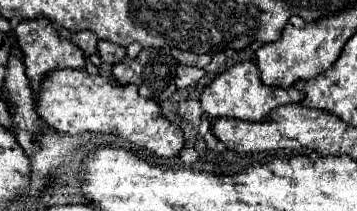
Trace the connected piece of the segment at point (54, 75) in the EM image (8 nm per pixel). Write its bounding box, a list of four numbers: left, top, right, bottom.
[36,68,184,158]

